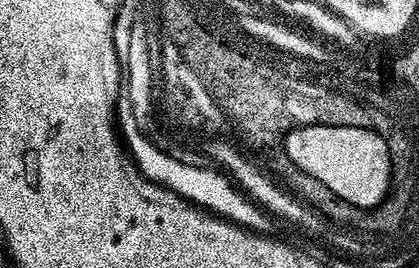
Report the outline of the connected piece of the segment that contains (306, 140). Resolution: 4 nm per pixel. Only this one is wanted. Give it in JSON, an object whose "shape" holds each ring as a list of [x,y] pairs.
{"shape":[[[305,130],[296,133],[288,141],[289,154],[304,169],[324,179],[330,190],[344,195],[352,202],[369,206],[386,193],[388,162],[383,142],[358,130]]]}

